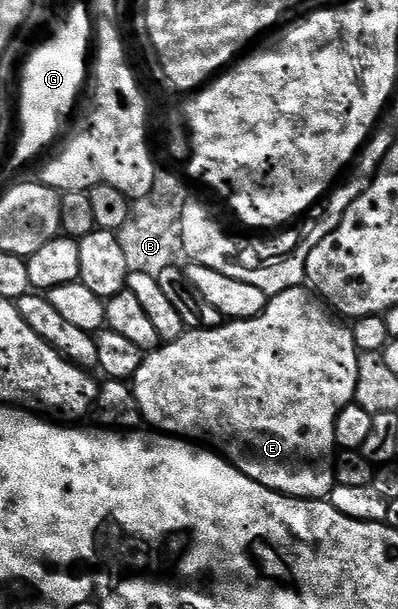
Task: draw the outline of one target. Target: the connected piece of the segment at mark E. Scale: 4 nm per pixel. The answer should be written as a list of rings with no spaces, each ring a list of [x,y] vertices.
[[[301,286],[271,297],[266,310],[262,310],[262,314],[254,318],[226,322],[220,328],[188,330],[176,340],[161,343],[159,348],[153,348],[145,355],[142,366],[138,366],[136,375],[132,377],[130,383],[138,398],[138,406],[144,415],[145,425],[151,426],[161,434],[175,434],[180,438],[213,436],[214,439],[224,443],[223,455],[235,462],[236,468],[242,474],[246,474],[246,478],[254,478],[254,482],[284,496],[293,496],[299,500],[323,500],[331,497],[332,489],[337,485],[336,476],[332,473],[334,453],[337,451],[334,422],[340,411],[356,399],[359,361],[360,351],[356,349],[351,327],[343,319],[333,315],[319,296],[313,294],[307,287]]]

